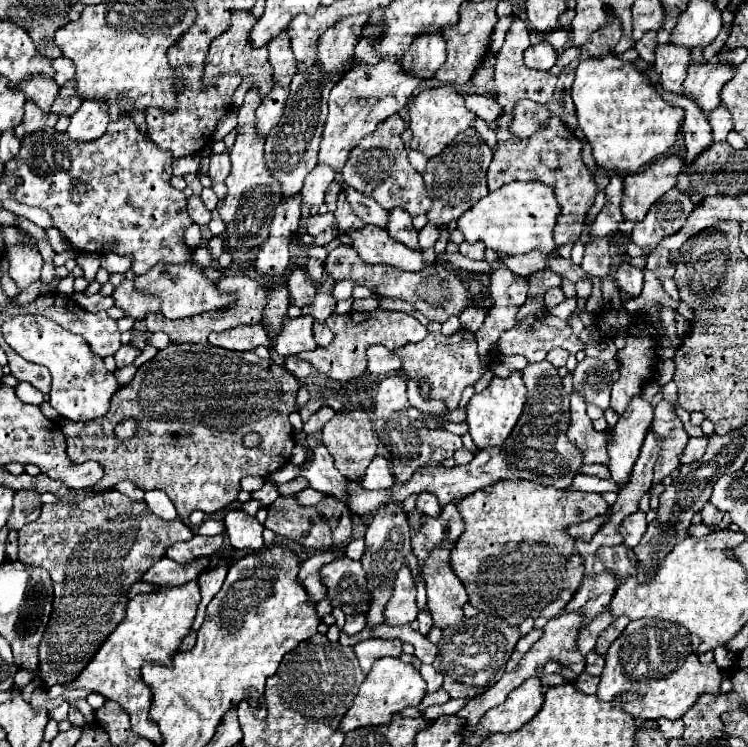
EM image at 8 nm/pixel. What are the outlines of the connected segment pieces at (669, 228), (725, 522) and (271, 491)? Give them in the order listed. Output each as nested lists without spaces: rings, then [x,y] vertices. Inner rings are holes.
[[[670,189],[658,203],[652,205],[644,221],[634,225],[632,241],[638,247],[654,249],[664,237],[674,235],[684,227],[692,209],[692,201],[688,201],[682,191]]]
[[[710,501],[702,509],[702,523],[704,525],[718,525],[718,527],[728,527],[730,525],[730,515],[724,511],[718,511]]]
[[[266,481],[262,489],[258,489],[258,491],[254,491],[254,493],[252,493],[252,499],[260,501],[262,505],[270,505],[270,503],[272,503],[272,501],[276,501],[278,497],[280,497],[278,485],[276,485],[276,483],[272,483],[272,481]]]

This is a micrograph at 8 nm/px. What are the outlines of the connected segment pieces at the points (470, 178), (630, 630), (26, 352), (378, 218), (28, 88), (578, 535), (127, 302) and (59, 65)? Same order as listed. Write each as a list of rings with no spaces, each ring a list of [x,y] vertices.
[[[468,129],[460,133],[442,153],[438,153],[428,161],[424,183],[432,197],[432,209],[426,213],[430,223],[434,225],[450,223],[452,219],[462,217],[462,213],[466,213],[484,195],[488,195],[486,169],[490,161],[492,161],[492,151],[476,133],[476,129]]]
[[[636,619],[622,631],[606,653],[606,667],[600,677],[598,697],[612,701],[622,691],[642,693],[648,713],[640,719],[680,719],[690,707],[696,705],[704,693],[720,693],[722,671],[716,663],[700,663],[698,645],[700,637],[686,627],[664,619]]]
[[[42,315],[8,317],[2,325],[6,343],[24,359],[42,363],[52,373],[50,405],[70,421],[92,421],[104,417],[110,409],[110,399],[122,387],[112,371],[106,369],[102,357],[94,355],[84,337],[60,327],[54,319]]]
[[[346,189],[346,199],[352,205],[352,209],[356,209],[356,215],[370,225],[378,225],[382,229],[386,229],[388,225],[388,211],[382,209],[372,197],[366,197],[362,193],[356,193],[354,189]]]
[[[36,75],[36,77],[28,77],[18,85],[20,91],[24,91],[26,99],[34,101],[36,105],[40,105],[40,109],[50,109],[60,87],[56,85],[56,81],[52,77],[46,75]]]
[[[608,515],[596,517],[596,519],[592,519],[592,521],[584,521],[584,523],[580,523],[580,525],[572,525],[572,529],[568,529],[568,533],[572,533],[574,539],[586,539],[586,541],[588,541],[588,537],[592,537],[592,535],[596,533],[596,529],[600,529],[600,525],[602,525],[606,519],[608,519]]]
[[[122,281],[114,295],[116,307],[120,307],[128,317],[134,319],[144,319],[148,313],[158,313],[160,311],[160,299],[156,295],[148,295],[136,289],[132,281]]]
[[[58,57],[58,59],[54,59],[54,69],[56,69],[54,79],[58,81],[60,87],[62,87],[66,81],[70,81],[70,79],[74,77],[74,73],[76,73],[72,61],[68,61],[66,57]]]

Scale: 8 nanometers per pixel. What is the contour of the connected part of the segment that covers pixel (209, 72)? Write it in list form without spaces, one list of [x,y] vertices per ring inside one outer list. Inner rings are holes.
[[[236,11],[232,15],[232,25],[230,29],[216,37],[210,45],[208,51],[208,59],[206,59],[206,71],[204,71],[204,85],[210,85],[218,75],[224,73],[232,73],[238,71],[242,73],[242,77],[252,77],[254,79],[254,87],[258,87],[260,97],[266,97],[274,85],[274,75],[272,75],[272,65],[268,61],[268,49],[266,47],[258,47],[254,49],[250,43],[250,31],[256,25],[256,17],[252,17],[250,11]]]

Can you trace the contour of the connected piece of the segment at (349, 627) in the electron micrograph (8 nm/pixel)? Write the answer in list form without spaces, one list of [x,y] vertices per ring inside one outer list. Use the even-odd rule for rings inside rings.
[[[346,615],[346,625],[344,631],[348,635],[356,635],[358,631],[362,631],[366,627],[366,617],[364,615]]]

